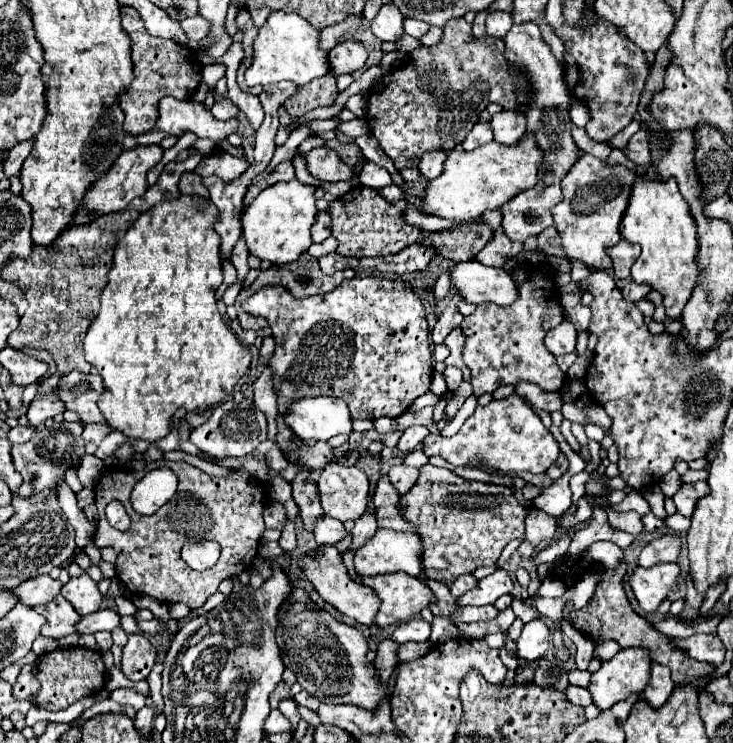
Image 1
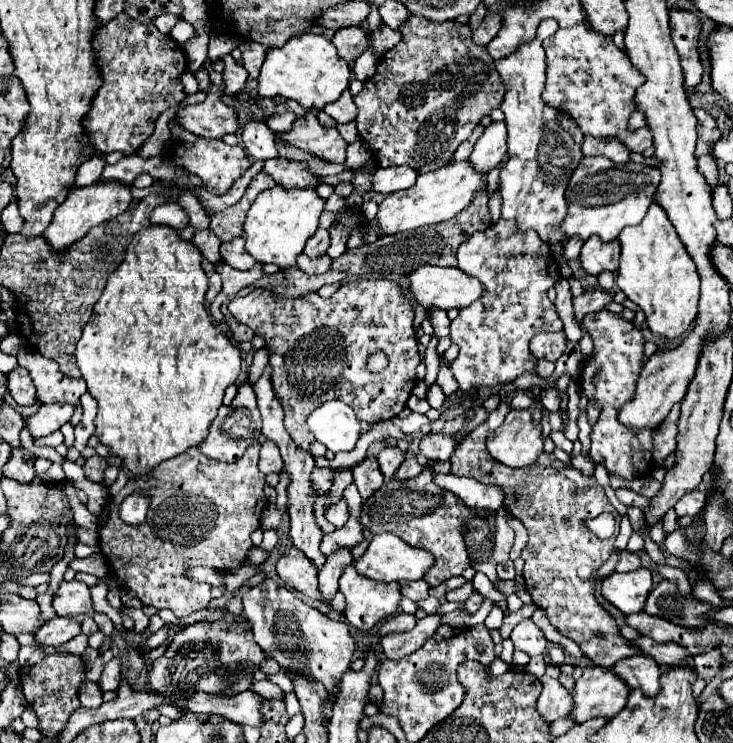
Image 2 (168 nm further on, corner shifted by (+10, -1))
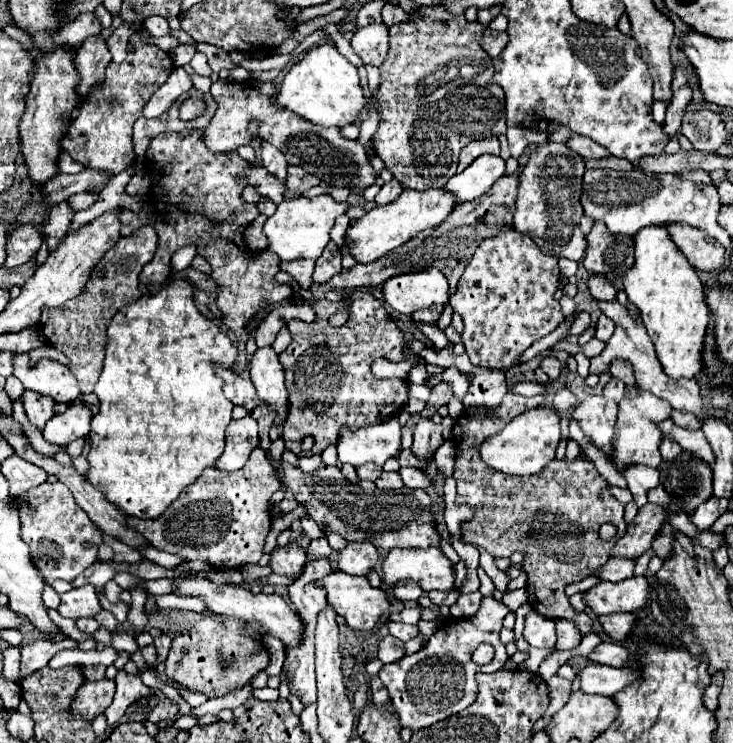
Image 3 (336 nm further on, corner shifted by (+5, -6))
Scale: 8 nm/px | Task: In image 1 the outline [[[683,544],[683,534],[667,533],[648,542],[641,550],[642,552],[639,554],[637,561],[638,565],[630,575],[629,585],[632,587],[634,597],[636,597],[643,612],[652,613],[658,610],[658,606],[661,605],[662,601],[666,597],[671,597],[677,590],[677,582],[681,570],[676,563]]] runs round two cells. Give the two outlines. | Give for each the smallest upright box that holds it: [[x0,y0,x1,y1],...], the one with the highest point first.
[[639,533,684,568],[629,562,681,613]]

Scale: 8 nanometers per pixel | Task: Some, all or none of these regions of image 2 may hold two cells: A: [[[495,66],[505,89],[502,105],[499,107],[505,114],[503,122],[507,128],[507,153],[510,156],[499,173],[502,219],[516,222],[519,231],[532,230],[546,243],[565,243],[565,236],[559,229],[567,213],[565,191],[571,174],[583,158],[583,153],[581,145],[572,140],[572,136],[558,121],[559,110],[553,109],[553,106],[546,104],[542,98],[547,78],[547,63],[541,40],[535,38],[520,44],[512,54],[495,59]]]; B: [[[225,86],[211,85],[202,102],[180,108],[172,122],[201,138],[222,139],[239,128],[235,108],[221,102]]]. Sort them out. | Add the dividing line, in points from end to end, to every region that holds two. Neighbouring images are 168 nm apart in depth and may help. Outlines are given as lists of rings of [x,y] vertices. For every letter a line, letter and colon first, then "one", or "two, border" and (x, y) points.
A: one
B: one

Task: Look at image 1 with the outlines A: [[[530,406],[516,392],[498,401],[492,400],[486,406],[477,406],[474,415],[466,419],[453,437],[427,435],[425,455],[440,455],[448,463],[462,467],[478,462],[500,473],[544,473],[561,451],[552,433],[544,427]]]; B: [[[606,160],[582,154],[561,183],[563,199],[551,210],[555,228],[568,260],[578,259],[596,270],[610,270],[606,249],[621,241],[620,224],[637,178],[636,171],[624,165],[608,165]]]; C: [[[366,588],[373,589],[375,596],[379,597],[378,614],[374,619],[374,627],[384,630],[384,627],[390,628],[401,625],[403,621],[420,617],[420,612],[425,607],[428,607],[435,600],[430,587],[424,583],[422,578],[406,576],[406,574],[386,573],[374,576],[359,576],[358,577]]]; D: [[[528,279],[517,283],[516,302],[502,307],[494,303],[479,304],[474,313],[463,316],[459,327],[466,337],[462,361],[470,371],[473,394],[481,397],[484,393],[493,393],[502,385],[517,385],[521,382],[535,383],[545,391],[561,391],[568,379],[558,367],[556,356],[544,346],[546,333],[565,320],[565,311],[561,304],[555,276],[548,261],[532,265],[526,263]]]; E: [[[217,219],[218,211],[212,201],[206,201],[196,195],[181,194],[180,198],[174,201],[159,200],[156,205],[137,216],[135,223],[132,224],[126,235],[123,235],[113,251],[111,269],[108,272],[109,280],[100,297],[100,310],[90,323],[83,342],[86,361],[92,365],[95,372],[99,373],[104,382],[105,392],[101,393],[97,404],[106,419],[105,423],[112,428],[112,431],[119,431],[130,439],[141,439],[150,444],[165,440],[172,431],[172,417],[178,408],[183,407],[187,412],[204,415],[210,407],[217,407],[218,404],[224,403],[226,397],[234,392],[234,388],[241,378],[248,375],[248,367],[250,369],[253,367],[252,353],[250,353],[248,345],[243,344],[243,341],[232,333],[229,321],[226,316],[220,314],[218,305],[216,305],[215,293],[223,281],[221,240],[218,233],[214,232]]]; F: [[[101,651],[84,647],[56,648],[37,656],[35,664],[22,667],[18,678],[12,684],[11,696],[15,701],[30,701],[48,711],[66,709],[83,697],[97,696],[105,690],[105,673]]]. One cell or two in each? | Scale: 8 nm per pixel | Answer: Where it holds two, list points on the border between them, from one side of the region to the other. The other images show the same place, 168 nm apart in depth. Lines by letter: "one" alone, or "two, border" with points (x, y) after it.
A: one
B: one
C: one
D: one
E: one
F: two, border (35, 664), (35, 676), (40, 685), (34, 698), (35, 703)

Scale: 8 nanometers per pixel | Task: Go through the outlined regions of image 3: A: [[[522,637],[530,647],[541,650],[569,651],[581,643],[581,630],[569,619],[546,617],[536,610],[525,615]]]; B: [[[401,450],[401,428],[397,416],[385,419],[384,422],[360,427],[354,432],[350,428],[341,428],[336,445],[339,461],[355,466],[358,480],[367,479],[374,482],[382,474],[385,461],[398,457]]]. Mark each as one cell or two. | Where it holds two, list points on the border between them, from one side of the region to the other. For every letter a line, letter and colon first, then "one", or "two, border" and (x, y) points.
A: two, border (555, 620), (557, 633), (555, 648)
B: two, border (355, 467), (367, 461), (381, 467)

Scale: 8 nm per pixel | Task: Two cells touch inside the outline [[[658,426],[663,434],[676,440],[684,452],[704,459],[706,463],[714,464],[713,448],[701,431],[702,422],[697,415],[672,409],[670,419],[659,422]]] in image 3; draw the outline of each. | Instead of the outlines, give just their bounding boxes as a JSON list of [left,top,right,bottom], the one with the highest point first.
[[670,409,702,431],[658,418,715,464]]

